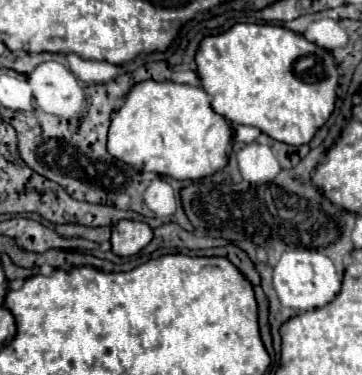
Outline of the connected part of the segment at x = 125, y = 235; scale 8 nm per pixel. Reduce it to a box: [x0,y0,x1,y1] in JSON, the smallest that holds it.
[112,220,152,256]

